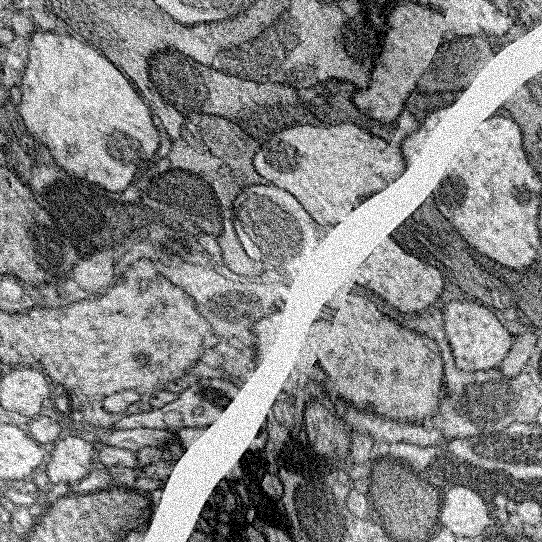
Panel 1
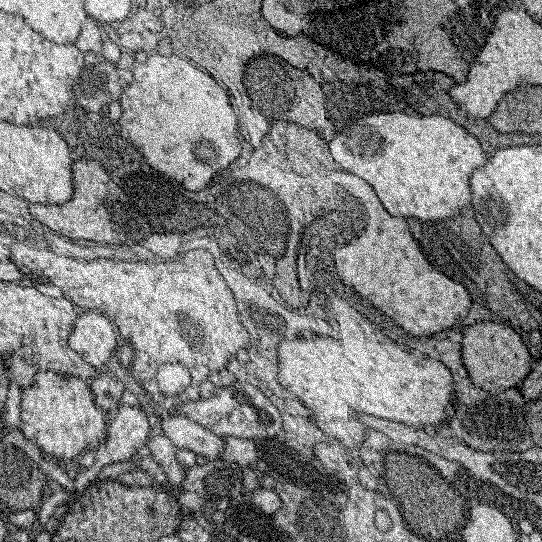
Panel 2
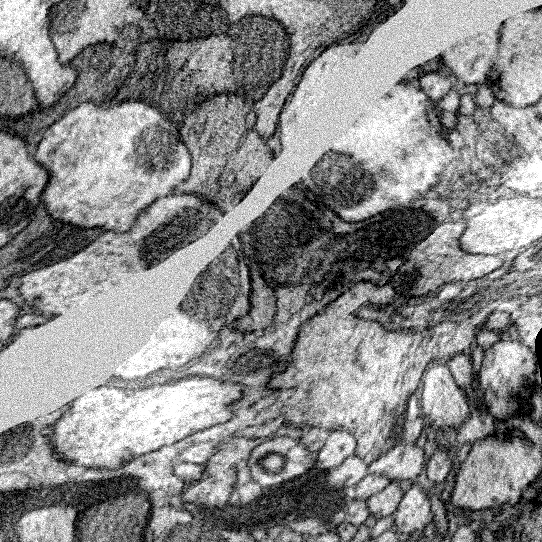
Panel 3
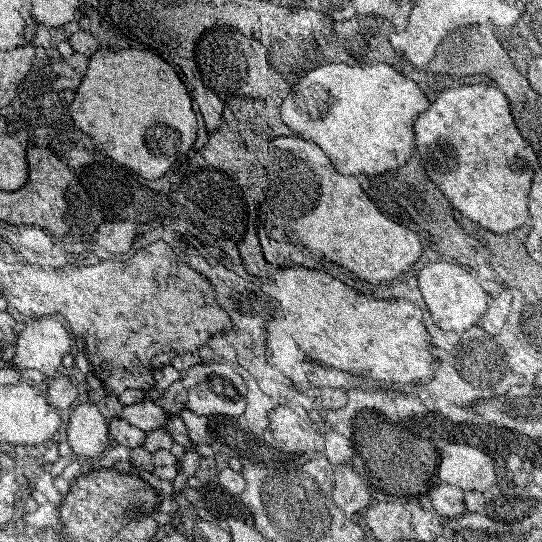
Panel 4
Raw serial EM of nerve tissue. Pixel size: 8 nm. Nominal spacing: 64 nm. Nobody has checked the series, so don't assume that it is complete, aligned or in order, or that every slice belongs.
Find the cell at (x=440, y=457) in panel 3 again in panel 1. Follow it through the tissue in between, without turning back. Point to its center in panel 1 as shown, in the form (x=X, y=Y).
(x=45, y=431)

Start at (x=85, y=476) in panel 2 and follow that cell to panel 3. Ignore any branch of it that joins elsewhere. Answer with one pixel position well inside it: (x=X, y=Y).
(x=414, y=512)

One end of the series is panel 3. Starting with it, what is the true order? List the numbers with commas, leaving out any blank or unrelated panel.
3, 4, 1, 2

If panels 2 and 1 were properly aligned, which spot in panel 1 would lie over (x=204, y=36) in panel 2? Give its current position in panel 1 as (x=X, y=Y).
(x=96, y=17)

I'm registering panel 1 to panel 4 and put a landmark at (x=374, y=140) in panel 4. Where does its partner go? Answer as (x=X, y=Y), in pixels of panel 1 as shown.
(x=346, y=195)

